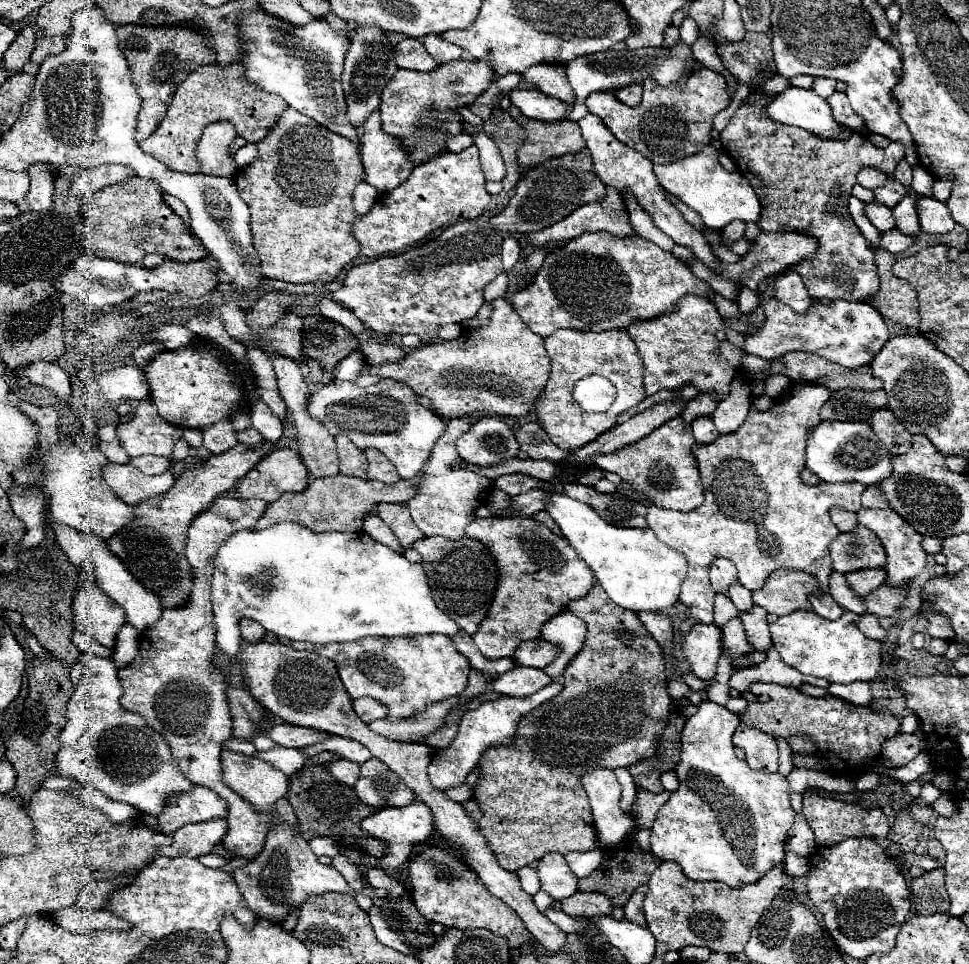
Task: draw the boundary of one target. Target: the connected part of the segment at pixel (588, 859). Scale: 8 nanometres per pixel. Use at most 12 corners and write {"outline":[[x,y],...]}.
{"outline":[[600,849],[574,851],[566,863],[576,877],[588,877],[604,861]]}

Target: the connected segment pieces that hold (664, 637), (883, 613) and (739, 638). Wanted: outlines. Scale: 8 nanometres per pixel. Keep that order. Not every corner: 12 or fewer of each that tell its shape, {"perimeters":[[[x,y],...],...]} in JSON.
{"perimeters":[[[638,613],[656,641],[672,639],[672,623],[660,613]],[[880,585],[864,597],[866,611],[890,617],[904,603],[908,589]],[[740,617],[722,627],[724,649],[740,669],[738,657],[754,651],[746,643]]]}

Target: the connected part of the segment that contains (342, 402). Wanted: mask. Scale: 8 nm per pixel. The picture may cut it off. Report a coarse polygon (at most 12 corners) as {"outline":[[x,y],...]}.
{"outline":[[332,381],[310,417],[412,479],[444,435],[404,383]]}

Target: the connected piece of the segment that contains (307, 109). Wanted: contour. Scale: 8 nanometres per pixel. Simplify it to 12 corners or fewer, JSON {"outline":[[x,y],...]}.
{"outline":[[238,19],[244,79],[358,143],[340,85],[348,33]]}

